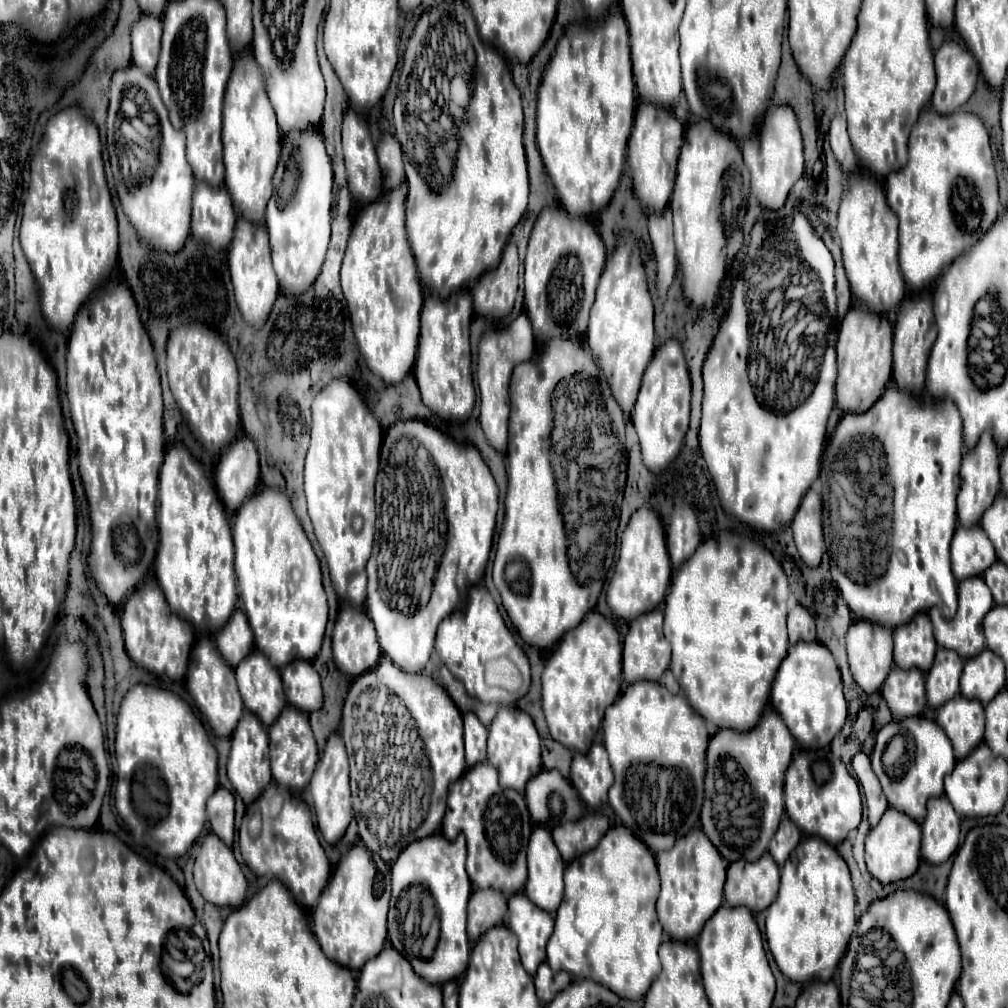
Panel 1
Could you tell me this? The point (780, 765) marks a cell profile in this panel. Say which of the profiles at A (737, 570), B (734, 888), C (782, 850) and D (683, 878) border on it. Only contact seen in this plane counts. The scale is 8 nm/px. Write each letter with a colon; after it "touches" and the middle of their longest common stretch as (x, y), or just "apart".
A: touches (744, 731)
B: touches (747, 860)
C: touches (774, 833)
D: touches (713, 845)

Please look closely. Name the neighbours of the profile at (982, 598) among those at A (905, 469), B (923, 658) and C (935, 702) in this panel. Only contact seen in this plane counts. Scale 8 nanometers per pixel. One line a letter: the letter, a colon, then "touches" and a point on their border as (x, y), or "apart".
A: touches (940, 608)
B: touches (931, 630)
C: touches (952, 651)

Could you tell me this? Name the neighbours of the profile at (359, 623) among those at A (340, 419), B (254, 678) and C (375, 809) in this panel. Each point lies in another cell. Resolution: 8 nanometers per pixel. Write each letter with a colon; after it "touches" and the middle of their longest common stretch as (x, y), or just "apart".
A: touches (352, 605)
B: apart
C: touches (368, 670)

